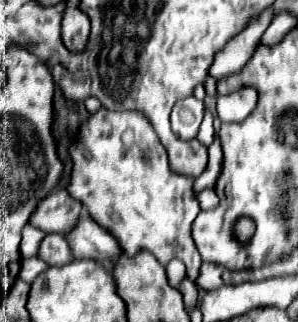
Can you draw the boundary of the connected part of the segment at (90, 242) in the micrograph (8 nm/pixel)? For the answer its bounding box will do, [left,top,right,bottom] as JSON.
[67,214,121,266]

